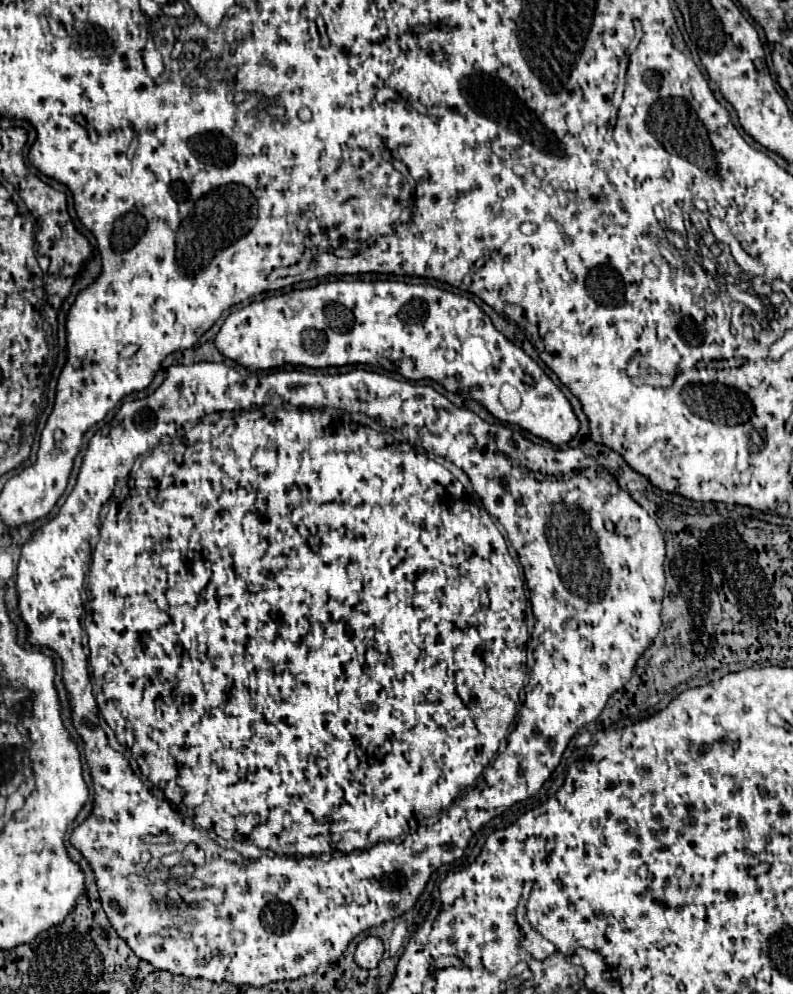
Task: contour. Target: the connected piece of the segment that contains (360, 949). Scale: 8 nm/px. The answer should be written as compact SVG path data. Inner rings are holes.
M370 935L370 937L366 937L366 939L362 939L362 941L358 943L354 959L356 959L356 963L358 963L360 967L364 967L364 969L374 969L374 967L378 967L382 955L384 955L384 945L382 945L382 941L380 941L378 937L372 937L372 935Z

